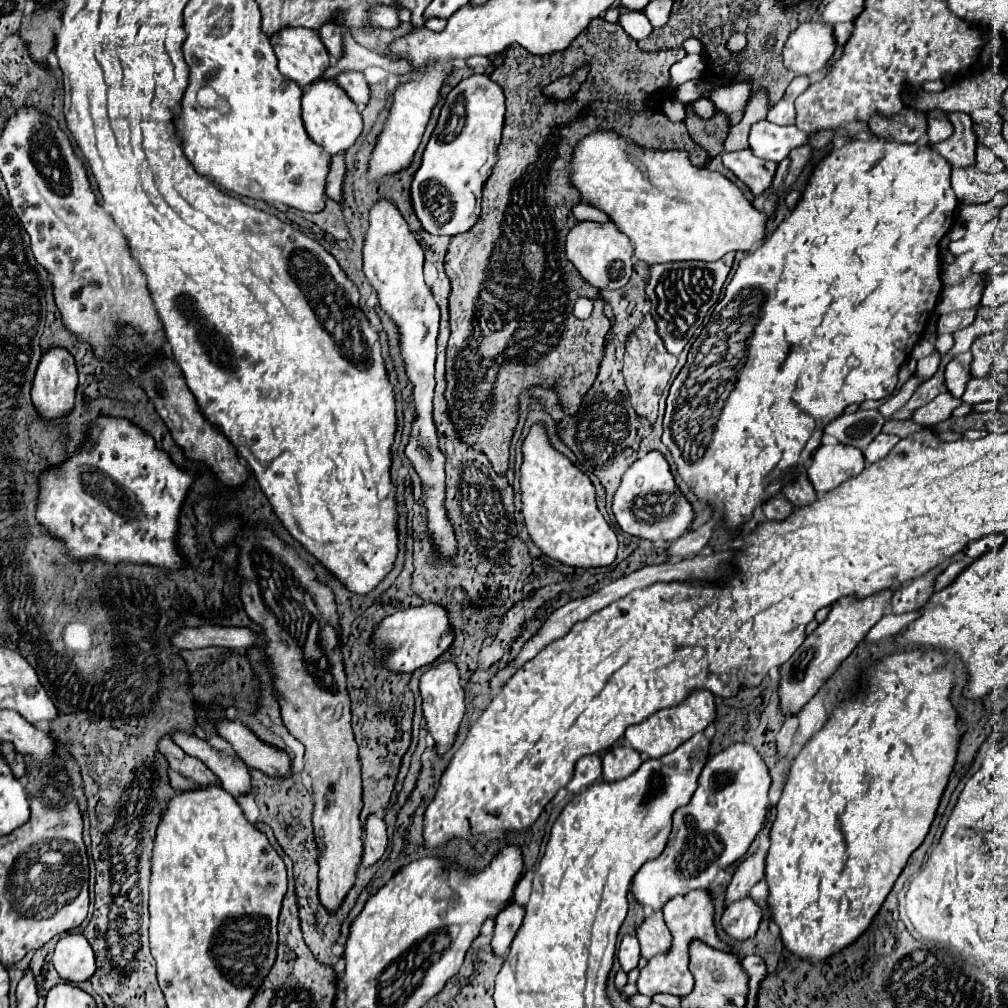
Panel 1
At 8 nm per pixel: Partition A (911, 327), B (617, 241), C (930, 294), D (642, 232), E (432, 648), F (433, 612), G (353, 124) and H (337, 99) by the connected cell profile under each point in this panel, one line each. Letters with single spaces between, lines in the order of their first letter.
A C
B
D
E F
G H

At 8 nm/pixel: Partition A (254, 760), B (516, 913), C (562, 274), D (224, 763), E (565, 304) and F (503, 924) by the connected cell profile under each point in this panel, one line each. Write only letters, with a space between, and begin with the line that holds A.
A
B F
C E
D

